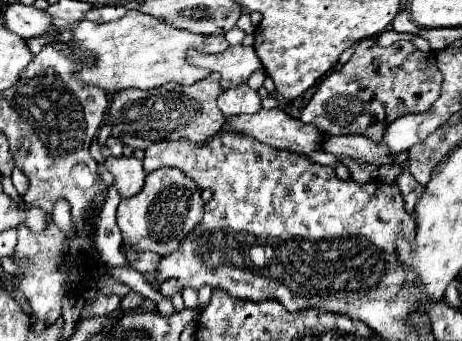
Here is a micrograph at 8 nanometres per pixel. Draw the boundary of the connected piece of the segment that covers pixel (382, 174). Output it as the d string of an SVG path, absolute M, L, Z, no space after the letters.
M386 164L378 167L378 177L384 183L394 183L397 175L399 175L401 167L397 164Z

